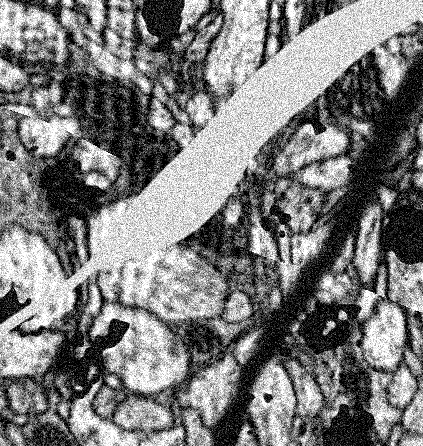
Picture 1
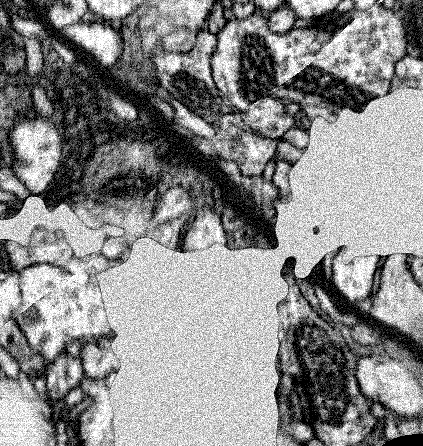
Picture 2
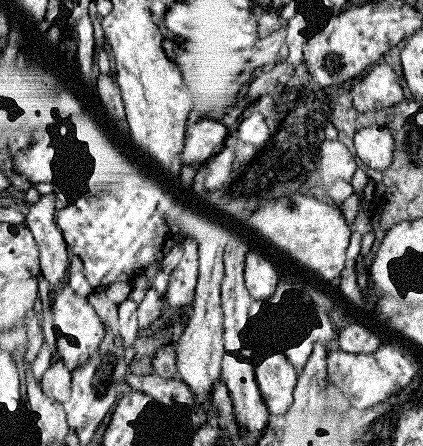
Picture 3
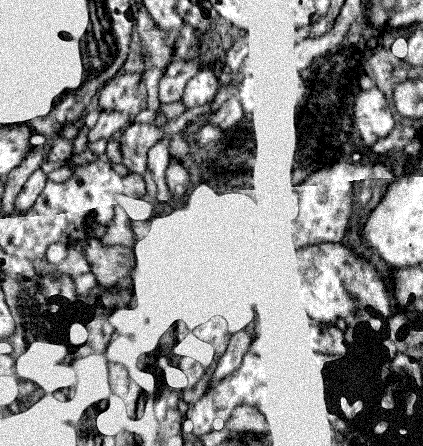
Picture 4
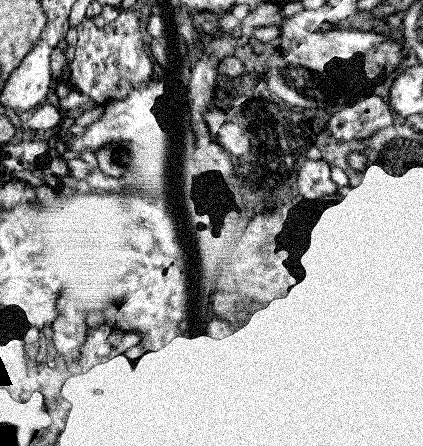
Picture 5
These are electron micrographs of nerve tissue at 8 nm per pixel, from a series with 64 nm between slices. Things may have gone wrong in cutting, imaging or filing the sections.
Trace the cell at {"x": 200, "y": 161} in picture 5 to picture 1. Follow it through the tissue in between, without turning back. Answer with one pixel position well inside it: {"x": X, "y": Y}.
{"x": 200, "y": 109}

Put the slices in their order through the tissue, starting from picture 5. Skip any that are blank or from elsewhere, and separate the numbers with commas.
5, 3, 1, 4, 2

